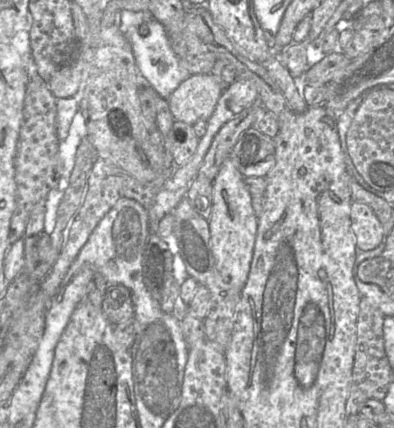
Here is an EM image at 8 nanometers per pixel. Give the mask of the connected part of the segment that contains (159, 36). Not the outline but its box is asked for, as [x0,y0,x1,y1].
[124,18,191,100]

